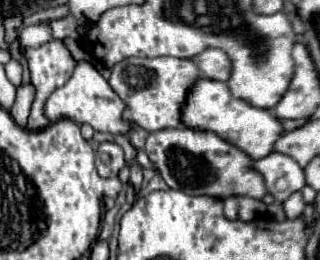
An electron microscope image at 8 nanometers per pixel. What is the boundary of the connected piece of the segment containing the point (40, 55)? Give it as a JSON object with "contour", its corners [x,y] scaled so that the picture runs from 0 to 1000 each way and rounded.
{"contour":[[[166,150],[122,188],[78,188],[78,219],[97,265],[97,319],[116,335],[84,496],[134,496],[153,481],[153,458],[134,442],[141,381],[222,296],[241,242],[184,150]]]}

